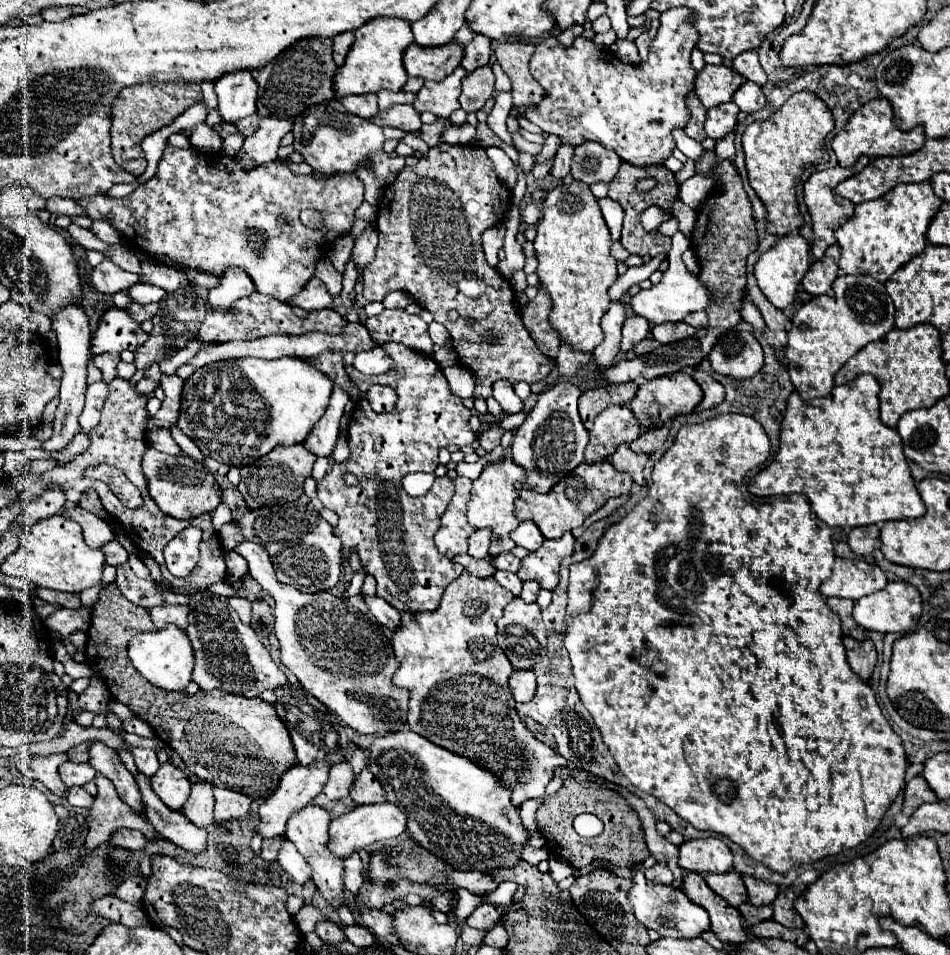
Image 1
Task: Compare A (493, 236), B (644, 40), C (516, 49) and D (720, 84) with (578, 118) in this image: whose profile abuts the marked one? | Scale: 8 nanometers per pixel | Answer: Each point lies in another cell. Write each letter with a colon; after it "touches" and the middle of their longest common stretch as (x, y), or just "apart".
A: apart
B: touches (652, 40)
C: touches (535, 80)
D: touches (694, 82)

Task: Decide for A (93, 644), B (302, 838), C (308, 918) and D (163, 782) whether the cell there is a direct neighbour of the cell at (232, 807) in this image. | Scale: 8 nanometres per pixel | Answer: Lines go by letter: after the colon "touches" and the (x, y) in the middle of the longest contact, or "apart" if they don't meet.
A: touches (235, 791)
B: apart
C: apart
D: apart

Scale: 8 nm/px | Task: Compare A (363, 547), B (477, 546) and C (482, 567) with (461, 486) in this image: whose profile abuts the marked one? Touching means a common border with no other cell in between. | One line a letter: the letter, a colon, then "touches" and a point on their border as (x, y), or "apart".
A: touches (439, 526)
B: touches (467, 540)
C: touches (458, 554)

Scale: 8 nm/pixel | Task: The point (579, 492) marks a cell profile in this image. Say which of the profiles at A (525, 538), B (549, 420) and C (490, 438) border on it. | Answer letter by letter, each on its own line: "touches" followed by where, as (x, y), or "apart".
A: touches (536, 527)
B: touches (553, 485)
C: apart

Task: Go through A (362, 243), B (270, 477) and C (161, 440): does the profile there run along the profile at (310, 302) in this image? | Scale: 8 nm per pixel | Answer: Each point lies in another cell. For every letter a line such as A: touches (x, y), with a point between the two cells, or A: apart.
A: apart
B: apart
C: apart

